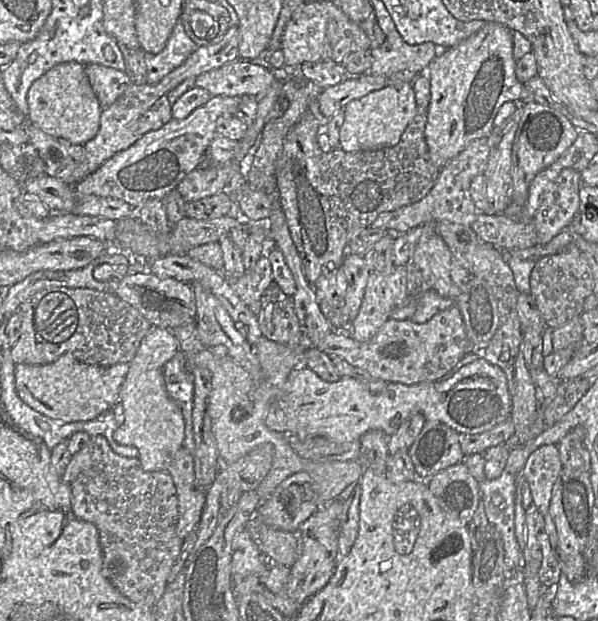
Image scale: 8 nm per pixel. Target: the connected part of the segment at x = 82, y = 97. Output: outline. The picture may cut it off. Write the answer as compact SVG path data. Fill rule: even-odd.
M60 63L33 82L28 95L28 120L44 132L83 145L93 139L100 128L102 109L88 77L85 65Z

